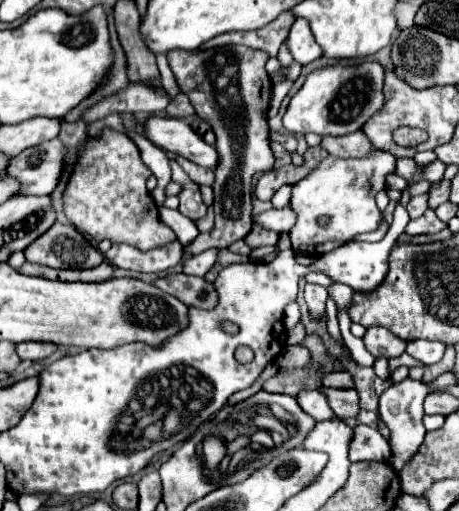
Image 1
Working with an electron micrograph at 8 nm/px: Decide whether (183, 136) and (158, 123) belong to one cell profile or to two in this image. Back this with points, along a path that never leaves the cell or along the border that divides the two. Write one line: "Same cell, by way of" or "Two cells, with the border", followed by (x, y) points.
Same cell, by way of (183, 133)

